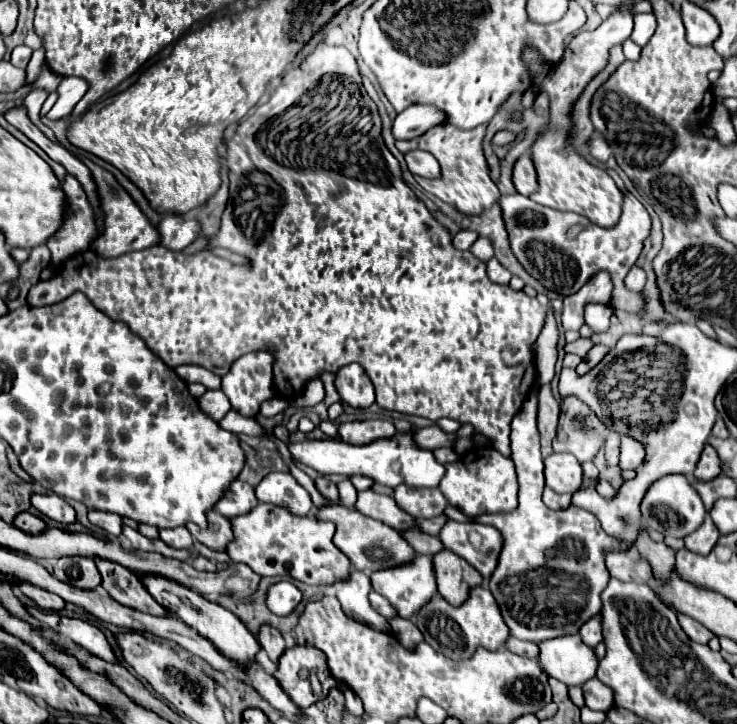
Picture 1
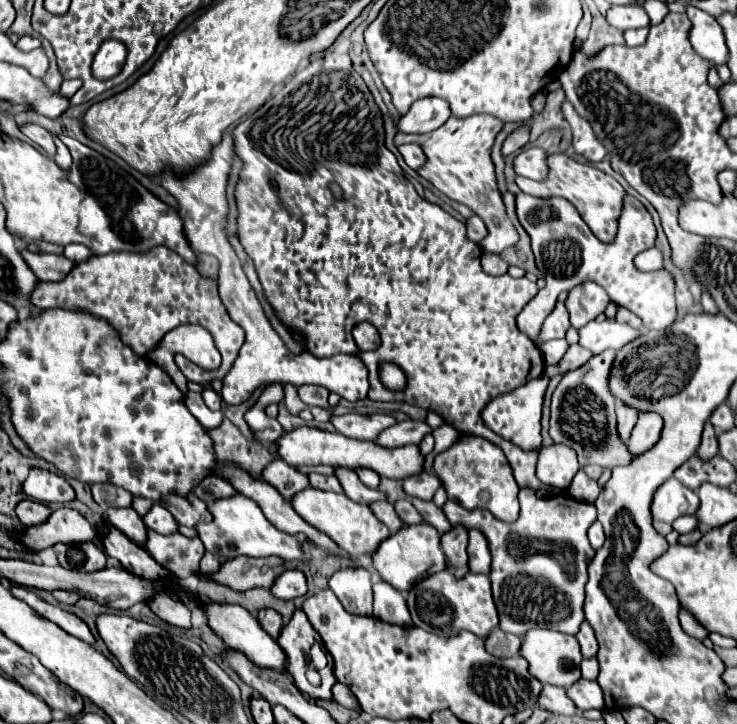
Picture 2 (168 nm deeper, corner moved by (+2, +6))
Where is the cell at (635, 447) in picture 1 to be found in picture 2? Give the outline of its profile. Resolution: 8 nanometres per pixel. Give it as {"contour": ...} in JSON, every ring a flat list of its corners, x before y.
{"contour":[[644,412,638,418,638,424,632,430,632,436,628,440,628,448,632,454,642,454,650,446,656,444,662,432,662,416,656,412]]}

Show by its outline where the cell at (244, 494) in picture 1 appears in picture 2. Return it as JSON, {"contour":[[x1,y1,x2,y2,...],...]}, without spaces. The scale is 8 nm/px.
{"contour":[[210,474,210,476,202,478,198,486,194,486,194,494,196,494,200,500,204,500,204,502,212,502,212,500,218,500,218,498,234,496,236,490,234,490,234,486,228,484,228,480,224,480,222,476]]}

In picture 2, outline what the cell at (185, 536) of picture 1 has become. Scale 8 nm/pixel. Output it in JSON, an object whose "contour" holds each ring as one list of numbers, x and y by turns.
{"contour":[[154,504,148,514,144,516,144,524,150,528,150,530,156,530,160,534,170,534,170,532,176,532,178,530,178,524,174,520,174,516,160,504]]}

